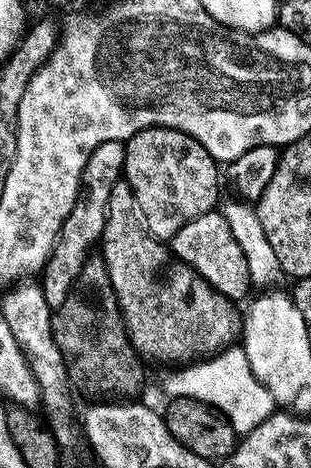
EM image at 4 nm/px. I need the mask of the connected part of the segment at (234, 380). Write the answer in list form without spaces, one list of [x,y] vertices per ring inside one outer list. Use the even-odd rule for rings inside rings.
[[[230,348],[212,358],[206,358],[196,364],[186,365],[178,369],[165,382],[166,395],[197,398],[207,402],[225,415],[233,425],[238,436],[250,434],[263,420],[275,413],[275,403],[271,392],[251,372],[251,364],[247,360],[244,349]]]

